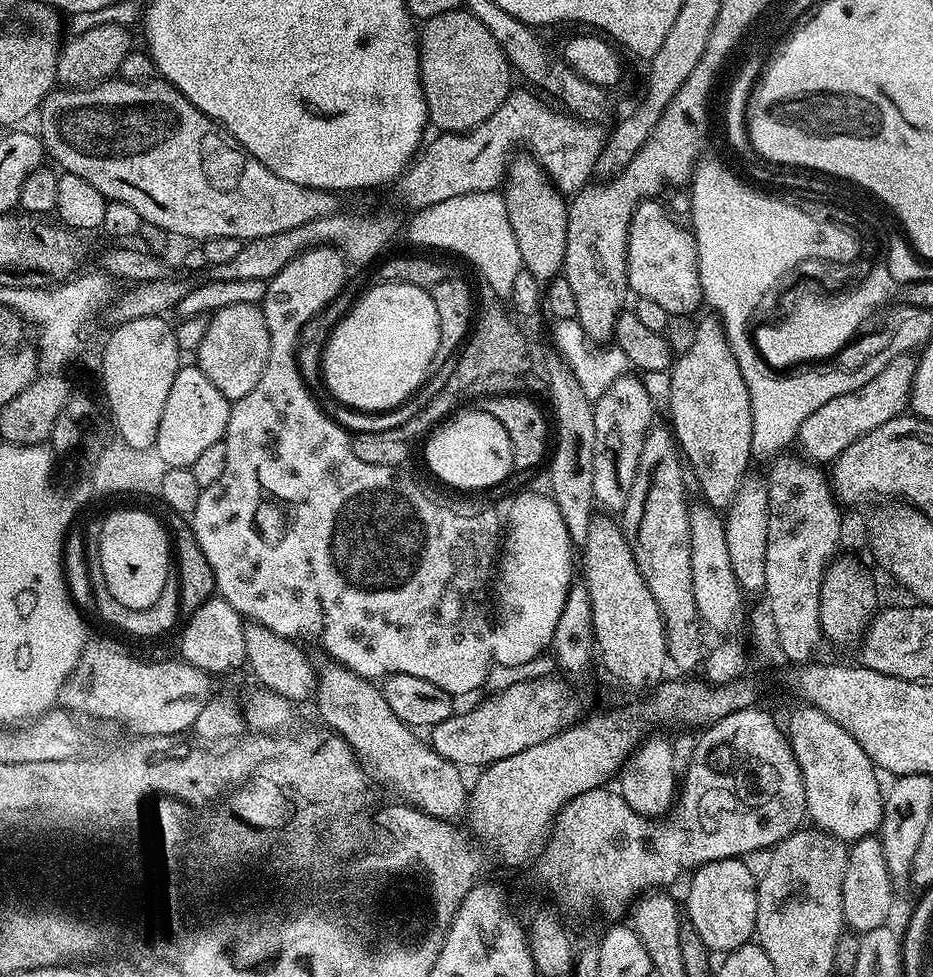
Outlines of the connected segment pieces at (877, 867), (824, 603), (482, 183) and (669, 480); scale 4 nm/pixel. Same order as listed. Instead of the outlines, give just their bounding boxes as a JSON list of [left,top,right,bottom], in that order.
[[842,835,894,934],[818,555,877,648],[398,87,605,210],[622,427,706,674]]

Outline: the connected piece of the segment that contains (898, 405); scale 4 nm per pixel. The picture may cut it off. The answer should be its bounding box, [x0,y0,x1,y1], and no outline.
[798,354,917,466]

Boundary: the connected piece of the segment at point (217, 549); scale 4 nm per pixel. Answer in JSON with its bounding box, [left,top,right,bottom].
[190,246,472,697]

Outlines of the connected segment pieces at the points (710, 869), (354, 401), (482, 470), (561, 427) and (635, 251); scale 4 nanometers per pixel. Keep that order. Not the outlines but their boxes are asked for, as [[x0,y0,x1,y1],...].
[[686,858,758,954],[322,282,440,412],[423,410,513,488],[547,358,597,546],[628,198,704,316]]

